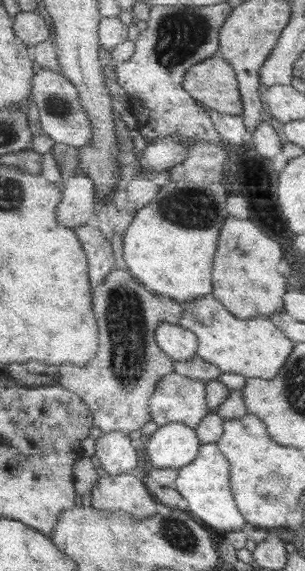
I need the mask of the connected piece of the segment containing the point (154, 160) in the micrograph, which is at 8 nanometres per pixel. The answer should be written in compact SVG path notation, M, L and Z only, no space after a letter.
M157 138L143 151L141 164L152 173L169 170L188 158L188 149L176 138Z

